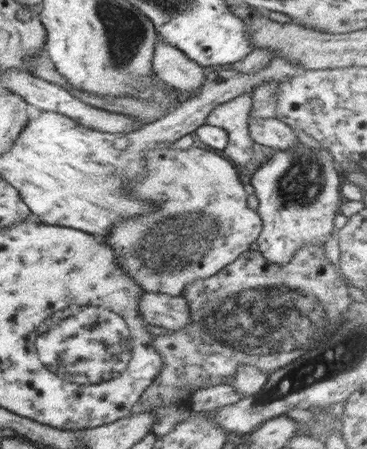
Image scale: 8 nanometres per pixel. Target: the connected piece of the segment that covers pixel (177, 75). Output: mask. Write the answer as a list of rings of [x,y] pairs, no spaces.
[[[161,39],[156,41],[154,47],[152,70],[173,91],[184,96],[199,93],[205,83],[204,67]]]

